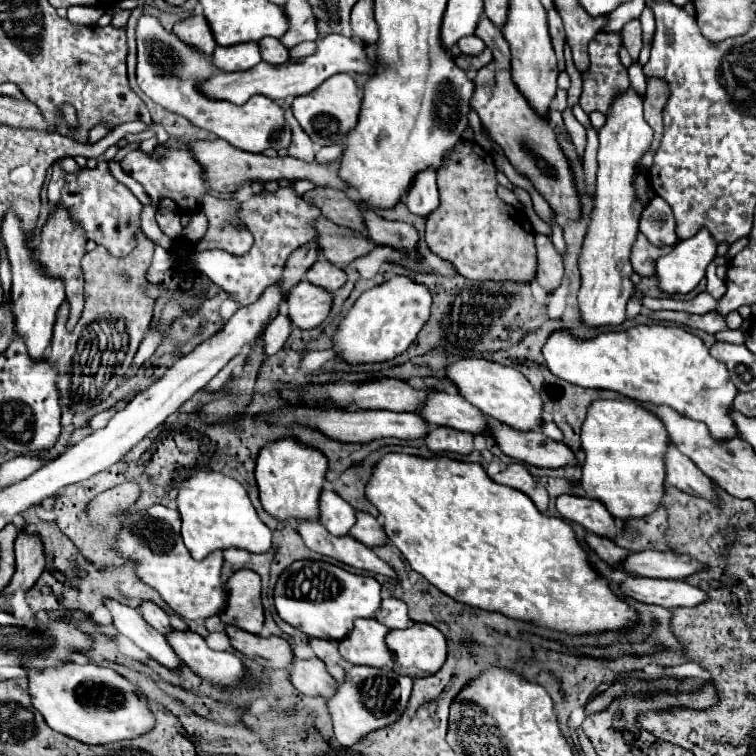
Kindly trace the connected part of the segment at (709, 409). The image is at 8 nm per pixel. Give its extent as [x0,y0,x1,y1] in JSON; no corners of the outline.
[542,325,738,441]

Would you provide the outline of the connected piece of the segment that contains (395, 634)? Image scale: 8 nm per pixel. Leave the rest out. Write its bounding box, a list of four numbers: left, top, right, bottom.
[386,623,446,677]

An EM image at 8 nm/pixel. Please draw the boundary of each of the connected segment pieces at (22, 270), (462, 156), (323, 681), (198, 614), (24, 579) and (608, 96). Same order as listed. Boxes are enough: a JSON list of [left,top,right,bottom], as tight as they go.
[[2,215,64,361],[426,141,536,283],[290,657,338,695],[114,505,226,621],[2,535,44,595],[580,33,630,113]]

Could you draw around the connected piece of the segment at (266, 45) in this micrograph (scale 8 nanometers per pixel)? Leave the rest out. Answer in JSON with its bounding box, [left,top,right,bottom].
[258,39,290,65]

